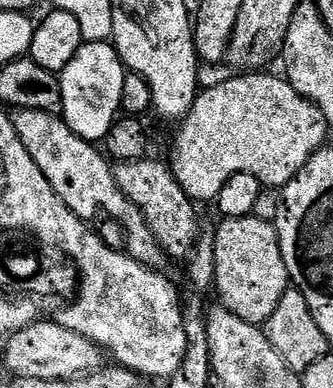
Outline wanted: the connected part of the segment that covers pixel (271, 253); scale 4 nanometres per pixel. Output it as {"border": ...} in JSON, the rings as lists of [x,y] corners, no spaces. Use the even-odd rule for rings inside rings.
{"border":[[[254,216],[224,218],[214,233],[216,244],[216,280],[214,290],[220,293],[224,309],[234,312],[252,326],[267,323],[268,317],[278,308],[278,300],[290,289],[286,260],[282,260],[280,237],[273,223],[263,222]]]}

